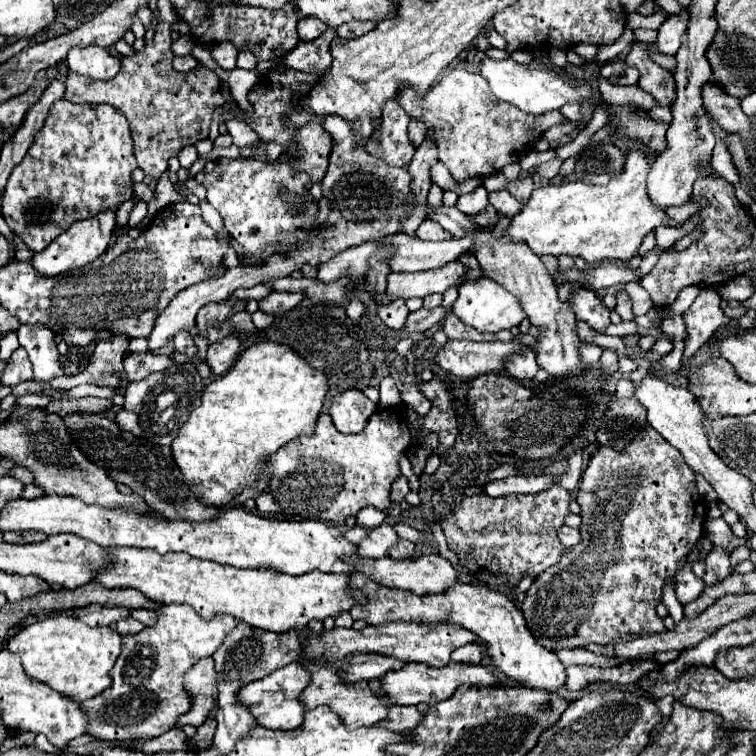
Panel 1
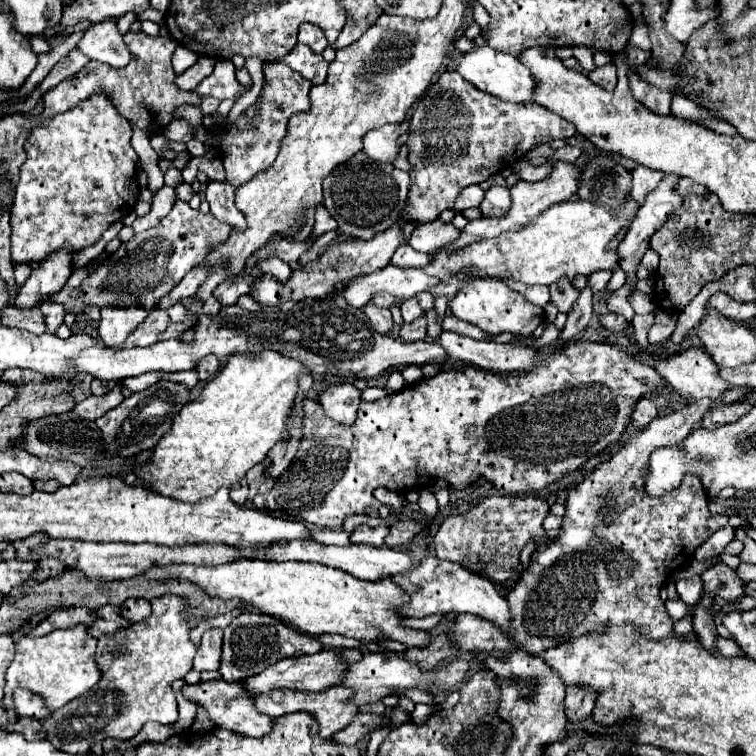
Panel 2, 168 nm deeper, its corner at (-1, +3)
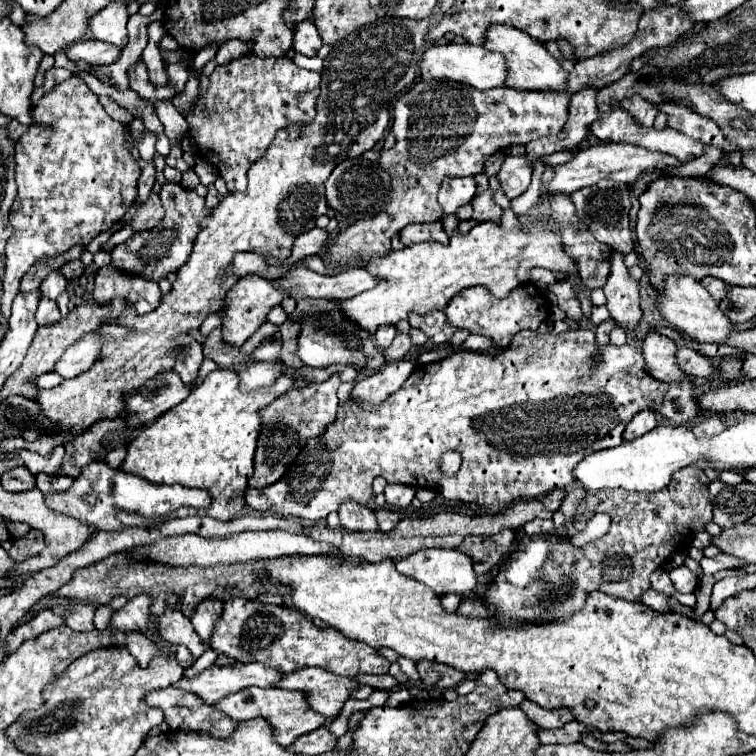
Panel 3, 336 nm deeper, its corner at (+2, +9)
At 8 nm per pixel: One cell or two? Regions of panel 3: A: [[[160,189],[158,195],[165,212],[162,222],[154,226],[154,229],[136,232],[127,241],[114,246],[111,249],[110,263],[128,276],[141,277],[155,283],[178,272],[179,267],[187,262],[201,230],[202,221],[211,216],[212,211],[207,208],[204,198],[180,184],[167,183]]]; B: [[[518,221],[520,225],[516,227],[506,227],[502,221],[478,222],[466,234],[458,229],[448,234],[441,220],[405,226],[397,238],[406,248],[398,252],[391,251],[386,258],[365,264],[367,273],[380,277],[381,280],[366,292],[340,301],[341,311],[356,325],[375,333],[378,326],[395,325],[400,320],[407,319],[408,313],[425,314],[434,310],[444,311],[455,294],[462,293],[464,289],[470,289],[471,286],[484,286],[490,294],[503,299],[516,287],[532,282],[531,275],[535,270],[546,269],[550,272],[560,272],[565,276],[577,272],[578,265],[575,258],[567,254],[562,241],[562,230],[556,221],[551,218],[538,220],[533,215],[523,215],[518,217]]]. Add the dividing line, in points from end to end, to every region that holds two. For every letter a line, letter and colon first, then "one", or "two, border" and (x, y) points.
A: one
B: two, border (450, 234), (446, 243), (429, 239), (406, 247)

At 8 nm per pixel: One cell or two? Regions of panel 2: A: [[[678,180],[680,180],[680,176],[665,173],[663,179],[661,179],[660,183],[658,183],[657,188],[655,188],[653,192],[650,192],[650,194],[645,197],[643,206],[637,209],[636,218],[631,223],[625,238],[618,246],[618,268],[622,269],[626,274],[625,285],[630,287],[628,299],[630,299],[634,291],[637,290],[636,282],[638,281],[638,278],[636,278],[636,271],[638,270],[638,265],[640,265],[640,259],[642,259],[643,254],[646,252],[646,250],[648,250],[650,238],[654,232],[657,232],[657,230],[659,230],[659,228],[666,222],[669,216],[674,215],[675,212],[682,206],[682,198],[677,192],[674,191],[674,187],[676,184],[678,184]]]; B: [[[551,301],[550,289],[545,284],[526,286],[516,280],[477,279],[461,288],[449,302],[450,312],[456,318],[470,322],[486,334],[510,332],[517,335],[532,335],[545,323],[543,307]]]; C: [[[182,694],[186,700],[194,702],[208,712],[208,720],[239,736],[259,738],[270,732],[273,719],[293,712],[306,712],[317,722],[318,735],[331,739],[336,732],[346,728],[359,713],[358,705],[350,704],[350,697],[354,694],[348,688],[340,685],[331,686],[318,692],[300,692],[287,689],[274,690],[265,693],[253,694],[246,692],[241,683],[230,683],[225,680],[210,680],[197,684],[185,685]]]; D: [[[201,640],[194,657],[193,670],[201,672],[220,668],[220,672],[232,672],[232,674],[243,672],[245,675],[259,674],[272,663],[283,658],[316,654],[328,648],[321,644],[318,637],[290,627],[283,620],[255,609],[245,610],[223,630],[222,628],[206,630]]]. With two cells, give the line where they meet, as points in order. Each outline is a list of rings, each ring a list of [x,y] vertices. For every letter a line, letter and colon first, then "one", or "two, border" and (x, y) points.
A: one
B: two, border (503, 282), (523, 295), (542, 308)
C: two, border (251, 695), (250, 698), (254, 707), (260, 713), (272, 719)
D: two, border (223, 630), (219, 658), (220, 667)

